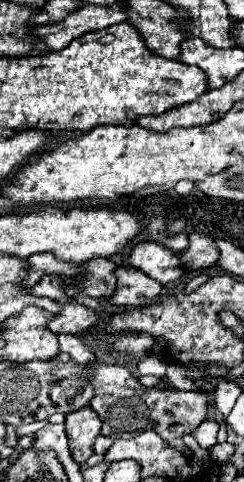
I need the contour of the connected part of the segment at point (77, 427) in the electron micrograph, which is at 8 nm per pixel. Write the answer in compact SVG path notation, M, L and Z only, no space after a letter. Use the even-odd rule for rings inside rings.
M82 407L66 415L66 433L70 441L70 451L76 463L84 465L86 459L94 453L94 441L100 435L102 421L96 417L92 407Z

